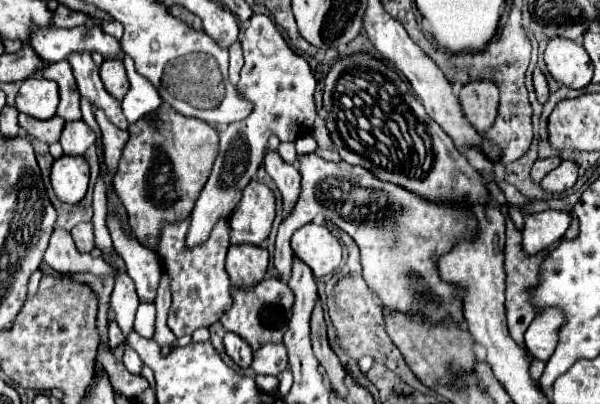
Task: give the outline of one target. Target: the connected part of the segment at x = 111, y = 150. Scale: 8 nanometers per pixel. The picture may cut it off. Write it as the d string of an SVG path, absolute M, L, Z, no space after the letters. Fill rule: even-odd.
M96 110L94 112L94 118L100 126L100 132L102 132L102 142L104 142L104 154L106 154L106 166L116 172L118 168L118 160L122 156L122 148L124 144L128 142L128 132L116 128L104 114L102 110Z

